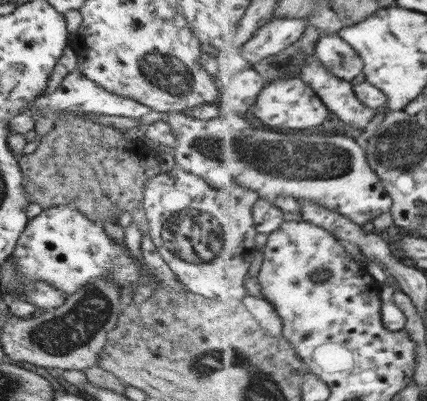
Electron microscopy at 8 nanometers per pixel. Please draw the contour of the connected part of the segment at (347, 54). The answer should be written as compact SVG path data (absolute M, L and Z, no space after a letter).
M340 34L323 37L318 43L317 56L328 70L348 82L365 72L363 56Z

